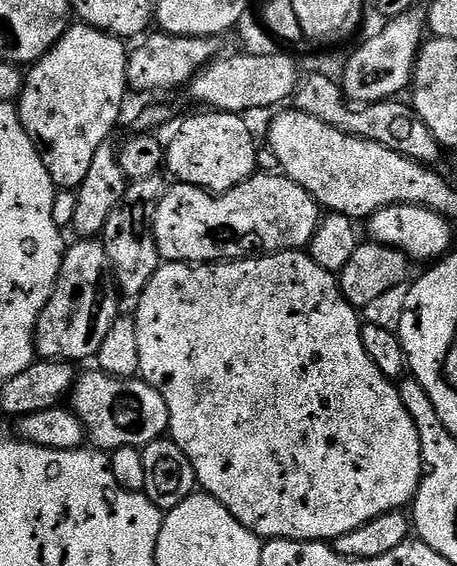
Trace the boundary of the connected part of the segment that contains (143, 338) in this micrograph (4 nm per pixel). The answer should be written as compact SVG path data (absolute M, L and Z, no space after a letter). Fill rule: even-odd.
M285 251L282 253L248 255L243 259L225 259L219 263L164 263L161 264L160 269L150 281L146 283L146 287L140 292L135 305L134 316L136 330L138 331L138 359L140 360L139 376L148 384L153 385L155 389L163 392L168 408L170 440L178 447L182 447L182 451L186 451L186 455L196 472L199 488L203 492L209 493L214 499L218 499L218 503L222 503L222 507L226 507L226 511L230 511L234 515L234 519L238 519L238 523L242 523L257 537L261 539L285 537L291 541L326 541L332 543L335 542L336 538L346 535L366 523L370 523L370 519L378 519L378 515L403 510L415 498L420 486L420 478L424 476L424 460L420 454L418 427L414 427L414 419L410 415L410 411L406 411L406 407L400 398L399 388L389 378L382 375L382 371L378 369L374 359L366 351L366 347L362 343L362 331L360 330L362 317L356 306L351 305L342 295L339 280L322 267L318 267L318 263L314 263L314 259L309 257L307 252Z

